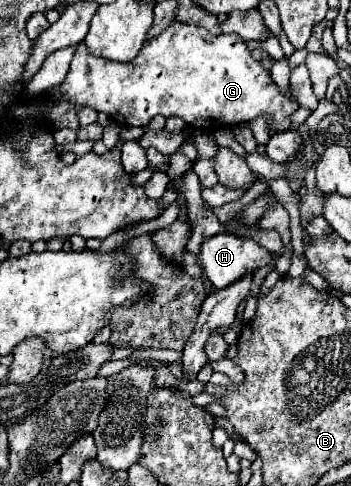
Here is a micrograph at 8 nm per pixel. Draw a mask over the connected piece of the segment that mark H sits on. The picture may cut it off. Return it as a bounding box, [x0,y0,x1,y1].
[200,233,270,289]

